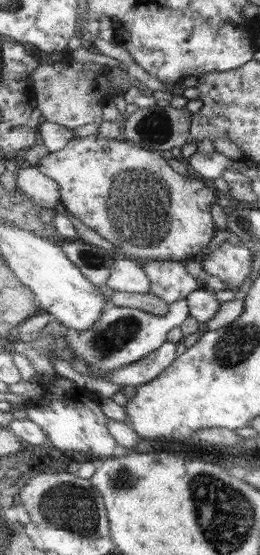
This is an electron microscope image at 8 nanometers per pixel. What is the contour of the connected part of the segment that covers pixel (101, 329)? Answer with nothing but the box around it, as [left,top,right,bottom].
[43,299,190,375]

